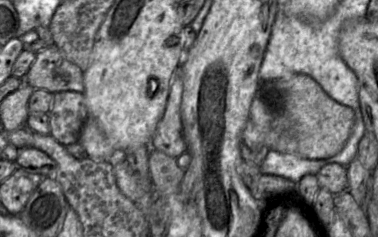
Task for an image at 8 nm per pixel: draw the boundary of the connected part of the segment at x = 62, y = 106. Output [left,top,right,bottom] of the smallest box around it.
[48,91,88,146]

